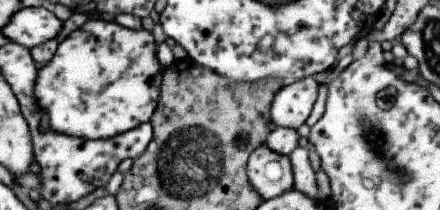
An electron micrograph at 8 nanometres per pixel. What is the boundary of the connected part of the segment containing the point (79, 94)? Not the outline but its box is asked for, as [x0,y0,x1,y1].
[35,20,163,139]

